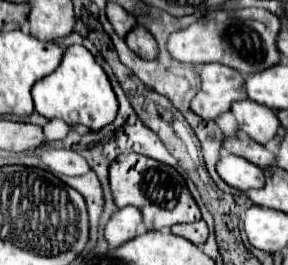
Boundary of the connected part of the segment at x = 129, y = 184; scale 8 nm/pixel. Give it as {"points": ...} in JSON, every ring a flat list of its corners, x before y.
{"points":[[128,152,120,154,110,164,110,190,114,196,114,204,118,208,124,206,140,208,146,230,160,230,160,228,170,228,174,224,200,220,200,210,192,194,188,192,184,178,180,182,180,174,172,166,152,158,140,154,128,154]]}

